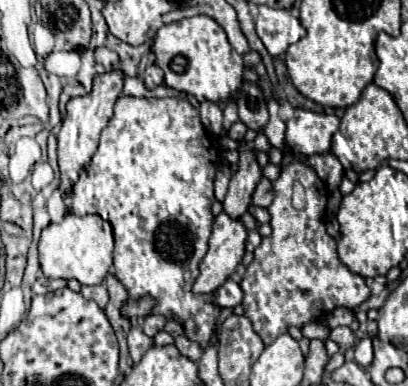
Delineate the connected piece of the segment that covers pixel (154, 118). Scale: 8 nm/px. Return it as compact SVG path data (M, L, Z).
M122 95L116 105L114 105L114 115L112 119L108 121L108 125L104 127L102 135L100 135L100 145L96 149L96 153L92 155L90 159L90 165L88 169L82 169L80 171L80 177L78 181L74 183L72 187L72 211L76 215L88 215L88 213L94 213L100 215L102 219L110 221L112 225L112 231L114 231L114 267L116 267L116 277L118 281L124 285L124 289L128 291L128 297L130 301L138 301L142 297L152 297L156 301L156 307L152 307L152 315L164 315L166 319L174 319L178 321L182 327L184 327L184 335L198 343L200 349L208 349L210 347L210 341L212 341L212 335L220 331L220 323L218 323L218 315L220 315L220 307L216 307L212 301L214 301L214 291L212 293L206 293L206 295L196 295L192 291L192 285L196 281L196 277L200 275L200 263L208 251L208 239L210 239L210 233L212 233L212 223L214 223L214 215L212 215L212 203L216 201L214 197L214 173L216 173L216 165L218 165L218 157L214 155L214 145L210 143L210 137L208 133L204 131L202 123L200 123L200 113L198 109L194 109L188 101L184 99L174 99L174 97L168 97L168 99L156 99L156 97L126 97Z

